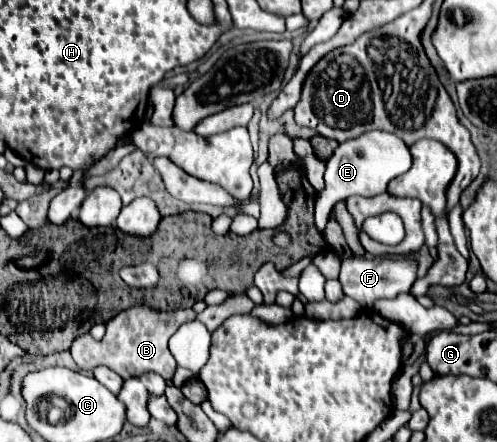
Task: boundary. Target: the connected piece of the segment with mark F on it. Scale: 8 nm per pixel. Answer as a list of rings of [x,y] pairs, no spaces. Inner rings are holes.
[[[345,257],[341,261],[339,281],[345,295],[353,297],[363,309],[371,309],[373,301],[387,297],[393,299],[401,293],[411,293],[413,283],[417,281],[417,259],[415,257]]]

